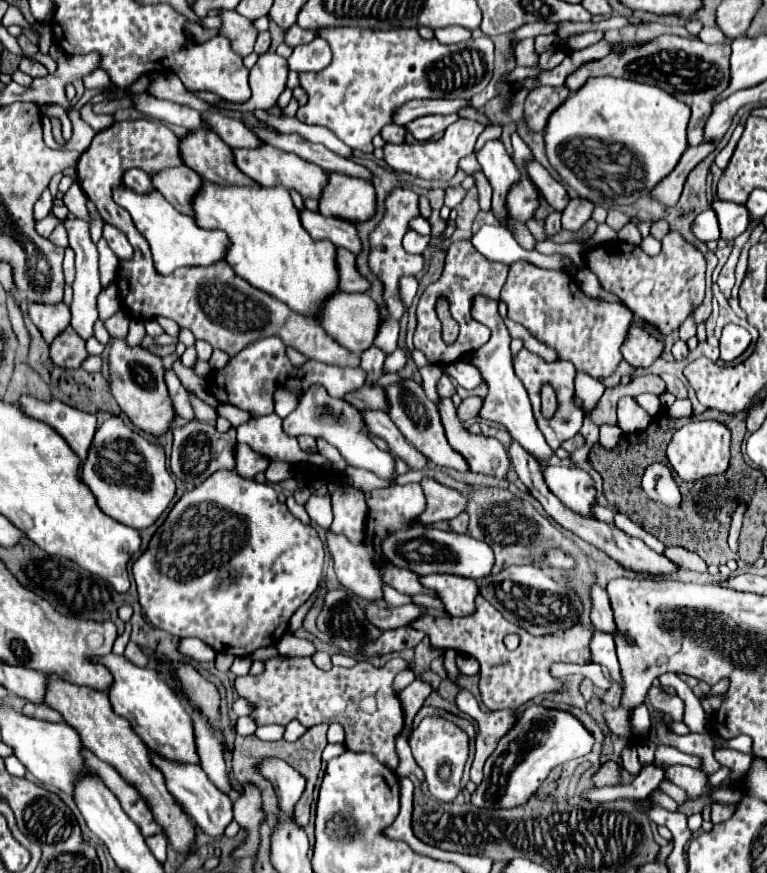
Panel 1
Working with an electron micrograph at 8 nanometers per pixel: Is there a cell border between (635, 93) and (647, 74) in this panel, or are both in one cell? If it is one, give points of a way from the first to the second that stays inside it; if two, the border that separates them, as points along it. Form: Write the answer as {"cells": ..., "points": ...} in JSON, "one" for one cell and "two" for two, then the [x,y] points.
{"cells":"two","points":[[600,77],[625,78],[629,81],[658,86],[658,88],[665,90],[668,94],[673,94],[678,100]]}

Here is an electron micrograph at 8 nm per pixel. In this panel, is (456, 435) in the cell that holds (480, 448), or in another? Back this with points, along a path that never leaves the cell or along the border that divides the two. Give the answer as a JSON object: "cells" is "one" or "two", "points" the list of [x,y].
{"cells":"one","points":[[468,445]]}

